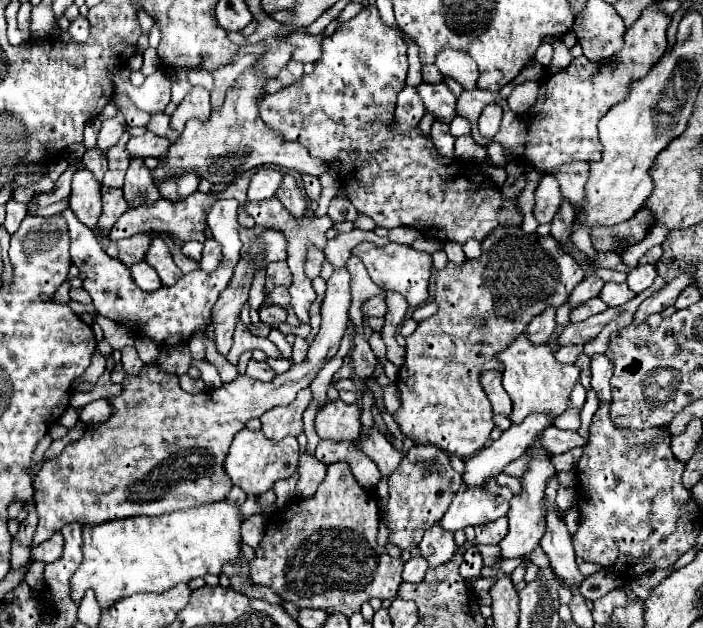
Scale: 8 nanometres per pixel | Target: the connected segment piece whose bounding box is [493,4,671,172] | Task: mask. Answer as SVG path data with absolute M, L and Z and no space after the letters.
M651 4L641 12L635 26L625 32L625 46L609 62L601 64L581 56L575 62L581 64L581 68L571 64L565 70L541 80L535 104L523 114L513 114L513 110L507 106L507 100L501 98L499 106L503 108L503 120L493 140L503 146L505 158L529 162L541 172L549 172L577 160L601 160L603 146L599 144L597 122L615 102L625 98L631 80L645 76L651 64L663 56L667 48L665 30L669 22L669 16L665 16L657 4Z

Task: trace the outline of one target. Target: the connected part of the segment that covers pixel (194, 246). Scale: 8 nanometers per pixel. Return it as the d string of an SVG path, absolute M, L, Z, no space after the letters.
M187 242L187 244L183 244L183 254L187 256L187 258L191 258L191 260L195 260L195 262L199 262L201 260L201 250L203 250L203 244L201 242Z

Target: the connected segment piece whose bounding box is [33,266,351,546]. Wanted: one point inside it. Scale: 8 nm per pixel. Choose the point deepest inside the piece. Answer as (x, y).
(162, 450)

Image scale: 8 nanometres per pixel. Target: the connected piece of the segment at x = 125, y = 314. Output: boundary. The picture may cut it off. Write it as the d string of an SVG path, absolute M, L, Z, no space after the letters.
M219 200L209 212L207 224L211 226L213 238L222 246L223 259L221 266L213 272L189 272L183 274L177 284L173 286L161 286L155 292L143 292L131 278L129 268L125 268L119 260L107 256L103 248L99 246L99 240L95 232L87 226L83 226L77 216L71 212L71 208L65 208L59 212L69 226L69 238L71 238L71 260L75 266L85 272L83 288L91 294L95 310L121 324L127 326L129 332L133 334L145 334L151 338L158 346L175 346L175 344L185 344L195 330L201 330L211 322L211 308L215 306L215 300L219 298L219 292L229 284L233 276L233 268L239 260L241 252L241 240L239 240L239 222L237 222L237 212L239 212L239 202L237 200Z

